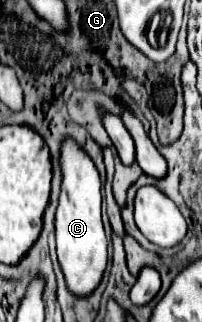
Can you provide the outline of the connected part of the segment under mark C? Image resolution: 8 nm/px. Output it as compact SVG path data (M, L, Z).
M65 137L61 143L61 195L55 213L55 233L57 233L57 255L61 269L65 273L65 281L71 293L75 295L89 295L101 281L105 265L107 265L107 237L101 221L101 179L99 171L93 165L91 157L81 149L81 145L73 137Z

